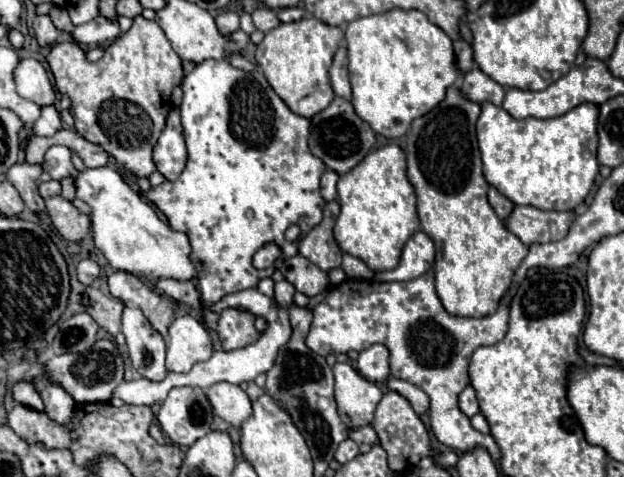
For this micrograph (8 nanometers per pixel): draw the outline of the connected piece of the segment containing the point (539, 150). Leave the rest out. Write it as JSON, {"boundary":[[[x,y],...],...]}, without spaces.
{"boundary":[[[483,103],[477,141],[487,183],[515,205],[555,211],[575,209],[589,195],[599,173],[597,117],[599,107],[595,103],[583,103],[553,119],[515,119],[503,107]]]}

